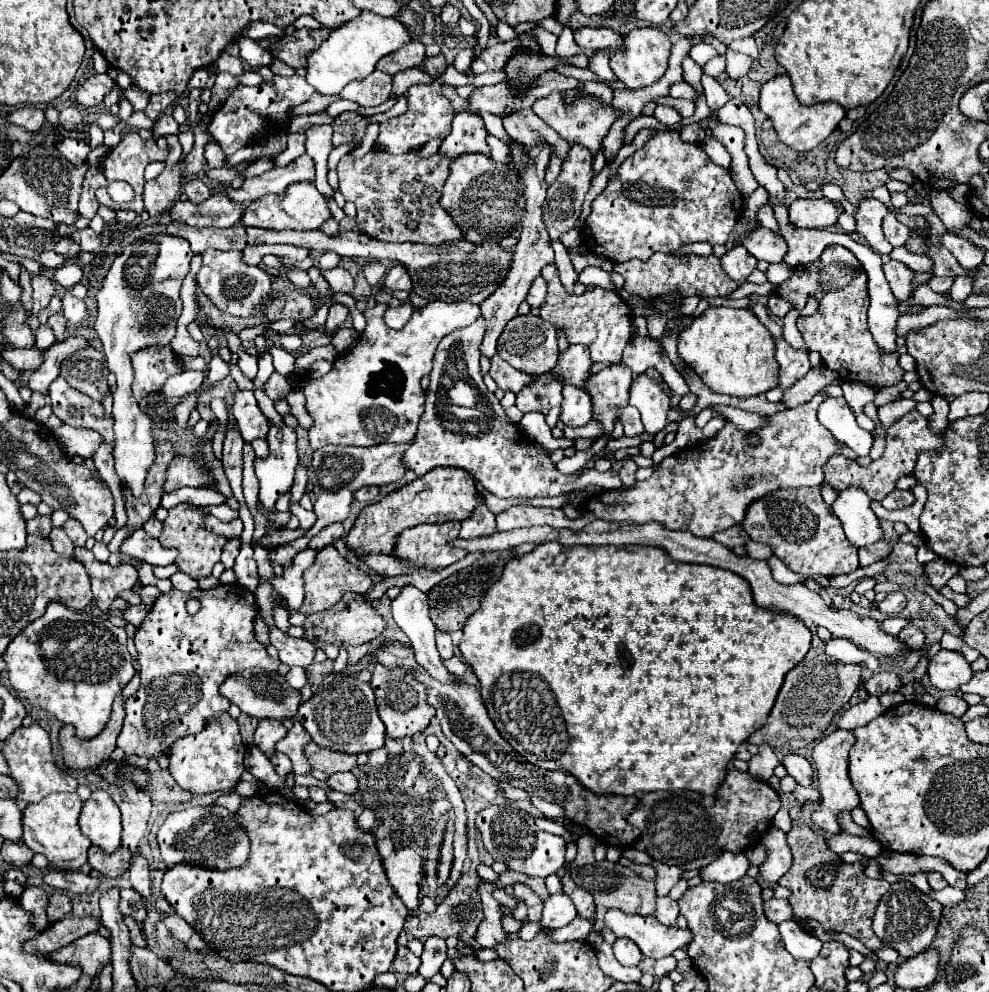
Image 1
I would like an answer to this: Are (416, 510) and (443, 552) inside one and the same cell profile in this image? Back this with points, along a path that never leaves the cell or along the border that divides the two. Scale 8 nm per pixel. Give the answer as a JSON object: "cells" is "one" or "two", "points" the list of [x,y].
{"cells":"two","points":[[392,554],[395,549],[396,539],[400,533],[403,533],[403,530],[411,529],[419,524],[440,524],[450,521],[461,523]]}

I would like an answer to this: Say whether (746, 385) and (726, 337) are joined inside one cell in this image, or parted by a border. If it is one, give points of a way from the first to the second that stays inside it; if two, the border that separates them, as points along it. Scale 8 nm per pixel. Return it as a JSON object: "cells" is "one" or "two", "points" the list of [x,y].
{"cells":"one","points":[[740,358]]}

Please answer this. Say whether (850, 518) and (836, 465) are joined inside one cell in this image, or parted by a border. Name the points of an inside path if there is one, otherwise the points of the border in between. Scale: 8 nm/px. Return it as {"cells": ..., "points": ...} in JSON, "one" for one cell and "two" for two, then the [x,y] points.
{"cells":"two","points":[[838,493],[849,486],[858,486],[860,489],[865,490],[872,500]]}

